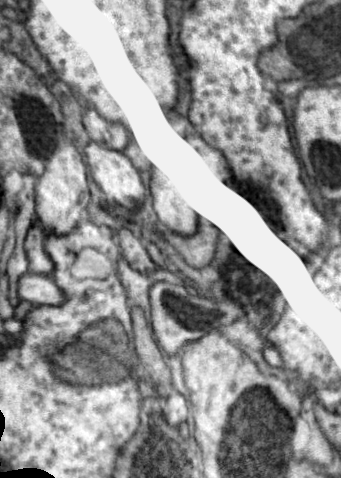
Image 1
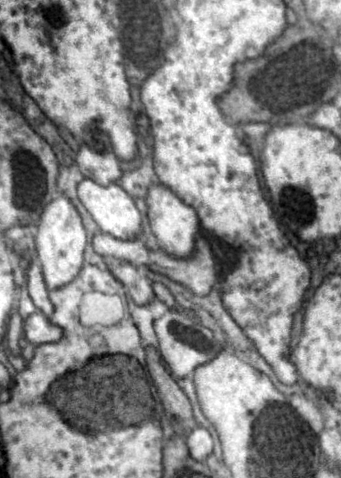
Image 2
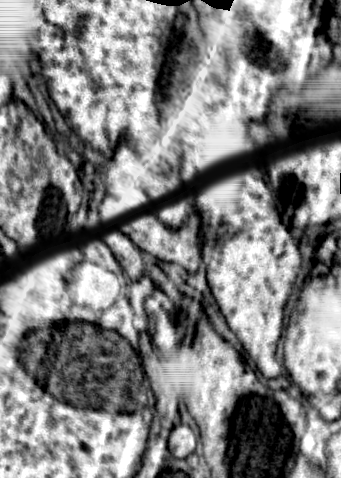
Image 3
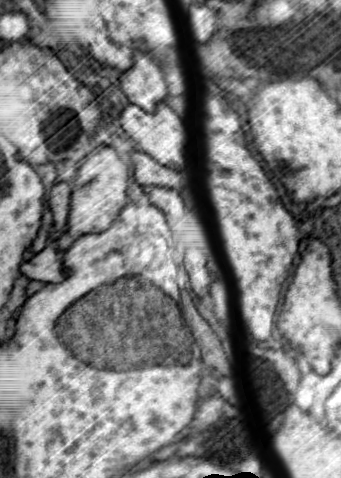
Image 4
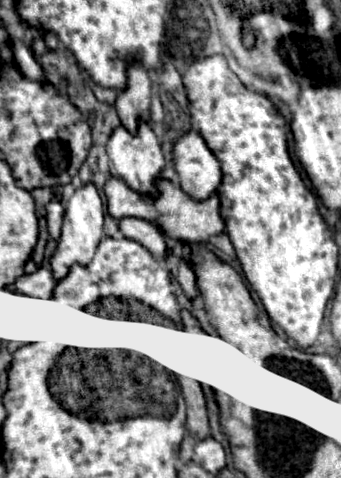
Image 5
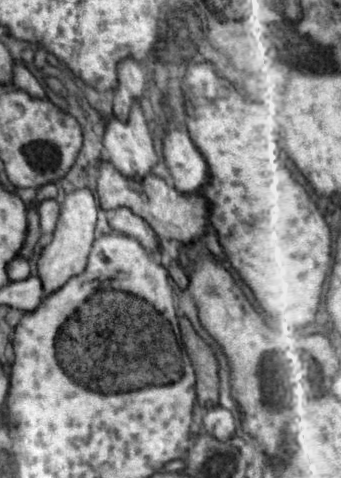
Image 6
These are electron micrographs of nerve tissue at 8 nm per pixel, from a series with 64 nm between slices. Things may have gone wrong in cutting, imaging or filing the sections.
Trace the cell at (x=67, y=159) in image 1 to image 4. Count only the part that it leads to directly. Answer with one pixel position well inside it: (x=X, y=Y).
(x=100, y=190)

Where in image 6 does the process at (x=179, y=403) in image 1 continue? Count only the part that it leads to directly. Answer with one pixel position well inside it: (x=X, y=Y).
(x=218, y=422)

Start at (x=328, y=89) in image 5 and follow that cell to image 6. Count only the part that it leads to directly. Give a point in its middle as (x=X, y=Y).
(x=324, y=131)

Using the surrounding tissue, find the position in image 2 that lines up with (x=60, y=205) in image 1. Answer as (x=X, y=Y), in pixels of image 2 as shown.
(x=60, y=250)

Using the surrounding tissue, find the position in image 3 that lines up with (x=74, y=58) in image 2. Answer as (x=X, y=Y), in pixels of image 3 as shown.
(x=105, y=71)

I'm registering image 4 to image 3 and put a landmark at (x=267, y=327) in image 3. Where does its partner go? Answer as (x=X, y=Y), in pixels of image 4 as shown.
(x=260, y=300)

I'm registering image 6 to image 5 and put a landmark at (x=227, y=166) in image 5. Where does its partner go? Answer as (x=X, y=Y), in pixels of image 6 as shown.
(x=220, y=173)

